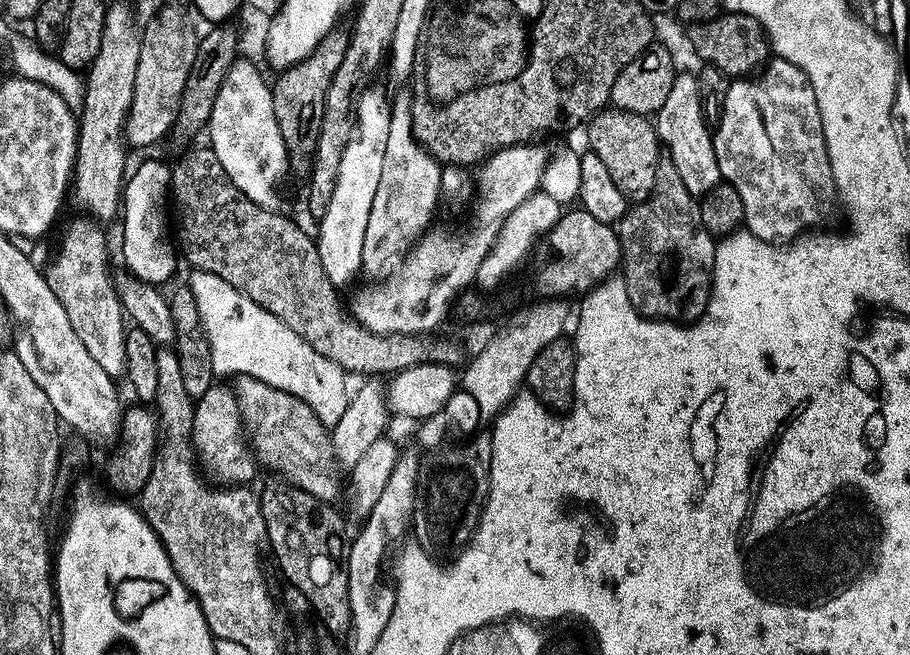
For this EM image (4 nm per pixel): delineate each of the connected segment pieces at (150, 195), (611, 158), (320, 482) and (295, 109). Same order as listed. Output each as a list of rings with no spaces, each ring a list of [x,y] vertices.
[[[144,160],[136,169],[131,169],[125,179],[122,193],[122,220],[124,216],[124,256],[128,259],[128,268],[133,277],[153,286],[164,286],[164,283],[176,272],[176,258],[178,252],[168,241],[168,224],[164,221],[164,199],[170,196],[172,182],[172,168],[164,165],[160,160]]]
[[[601,110],[592,116],[586,129],[592,143],[590,150],[606,165],[610,178],[614,178],[614,186],[618,186],[629,202],[647,200],[656,185],[662,159],[662,145],[653,121],[633,112]]]
[[[237,376],[230,384],[240,407],[243,427],[250,437],[250,448],[261,469],[269,468],[279,479],[286,480],[296,488],[314,494],[314,498],[336,502],[341,499],[341,465],[336,459],[329,429],[294,394],[278,390],[253,376]]]
[[[334,30],[322,38],[322,42],[302,62],[283,69],[280,76],[271,85],[272,101],[274,102],[274,118],[278,118],[278,126],[282,130],[282,138],[288,143],[289,149],[296,150],[300,144],[300,120],[319,122],[324,117],[324,103],[330,82],[342,66],[342,58],[346,54],[349,33]]]

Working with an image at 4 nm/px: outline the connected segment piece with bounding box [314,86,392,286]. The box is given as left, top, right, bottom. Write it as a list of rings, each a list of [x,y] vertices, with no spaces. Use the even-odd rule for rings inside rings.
[[[367,88],[356,101],[356,129],[352,132],[346,151],[342,153],[342,163],[338,165],[338,183],[334,185],[330,206],[326,208],[326,214],[318,218],[320,229],[314,232],[325,277],[335,286],[350,283],[362,272],[366,222],[370,219],[374,194],[382,179],[382,161],[386,158],[386,140],[390,138],[392,118],[389,97],[384,97],[378,88]]]

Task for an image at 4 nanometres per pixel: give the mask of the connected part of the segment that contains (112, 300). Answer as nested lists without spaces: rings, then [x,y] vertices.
[[[85,221],[76,222],[67,230],[44,273],[50,290],[53,290],[54,296],[69,315],[70,326],[77,331],[78,338],[94,362],[98,363],[109,377],[116,380],[125,373],[126,368],[126,320],[119,289],[110,278],[106,238],[96,228],[98,226],[95,223]]]

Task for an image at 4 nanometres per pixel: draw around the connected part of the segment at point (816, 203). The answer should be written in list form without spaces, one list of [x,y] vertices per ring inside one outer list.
[[[776,56],[767,61],[756,77],[738,78],[730,84],[718,127],[712,137],[713,148],[721,181],[732,184],[742,198],[745,211],[743,227],[758,239],[780,246],[820,226],[815,224],[822,223],[831,214],[832,207],[837,207],[838,197],[822,132],[818,98],[814,98],[814,90],[804,71],[794,66],[794,62],[786,62]]]

